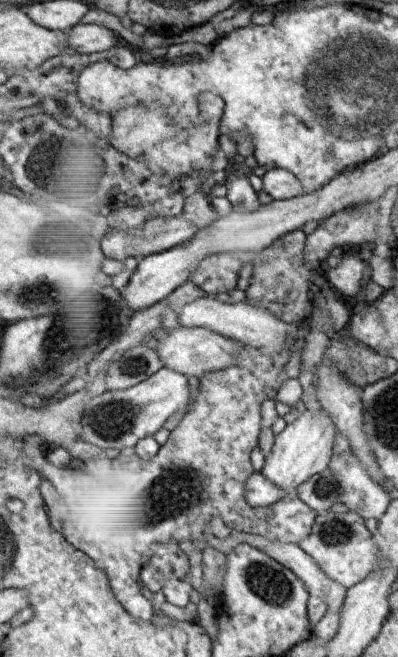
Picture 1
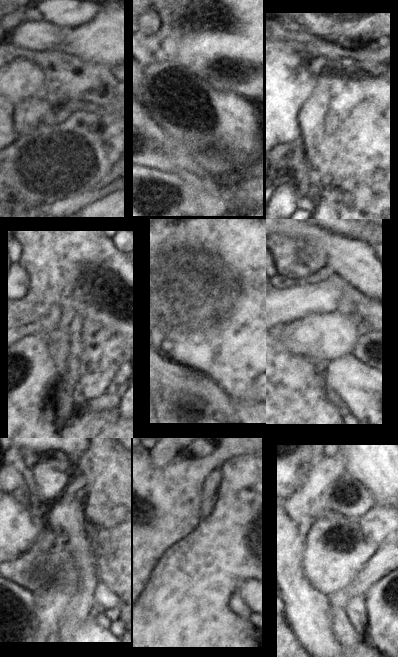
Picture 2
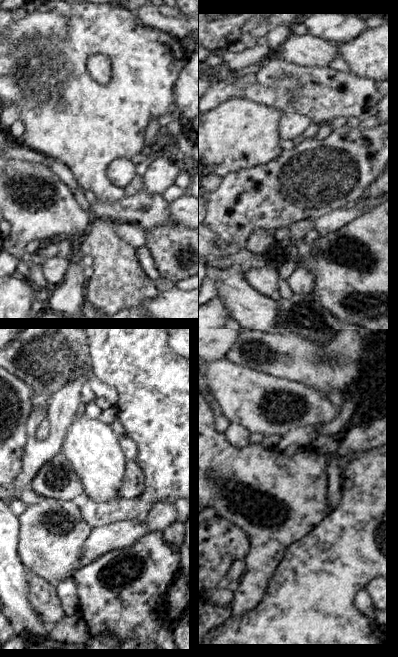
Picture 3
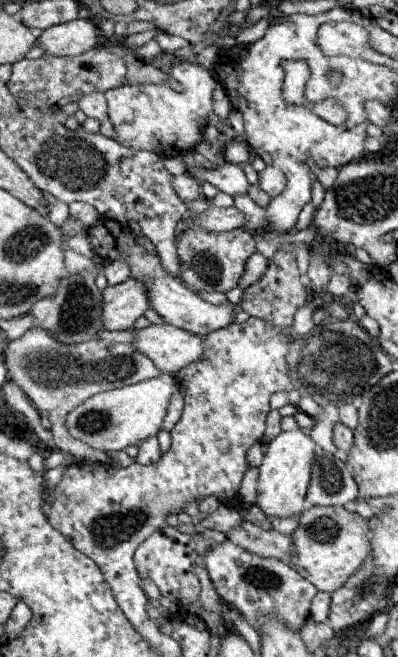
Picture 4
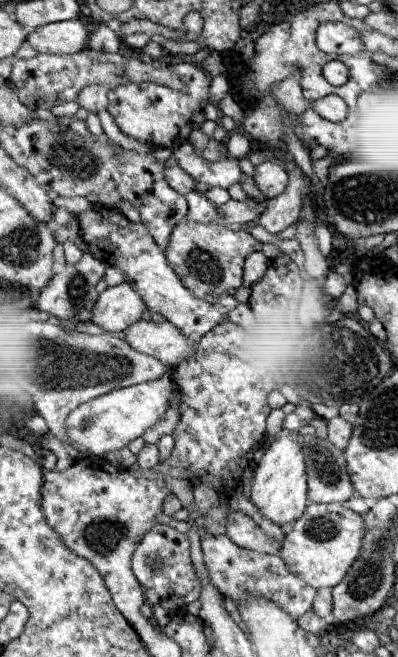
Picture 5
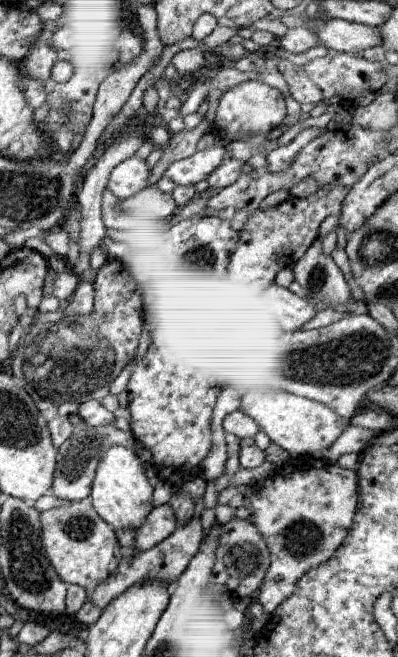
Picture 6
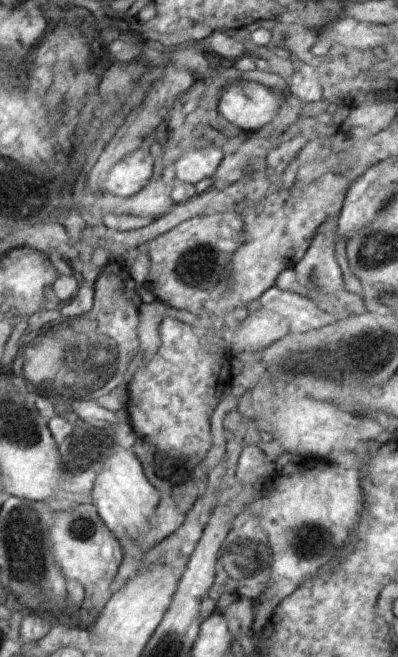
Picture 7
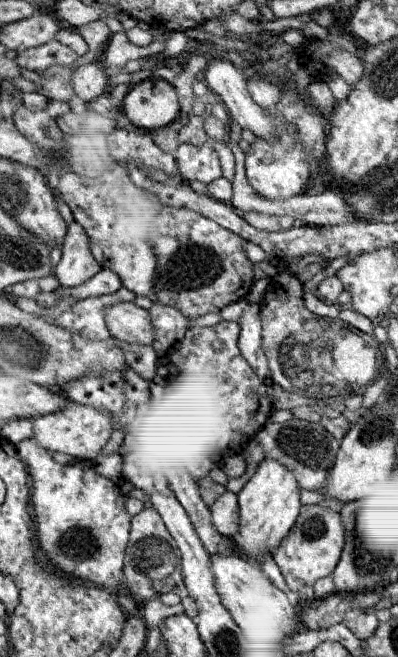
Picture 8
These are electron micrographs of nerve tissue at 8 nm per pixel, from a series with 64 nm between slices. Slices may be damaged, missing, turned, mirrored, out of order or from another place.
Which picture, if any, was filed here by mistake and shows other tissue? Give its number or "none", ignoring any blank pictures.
none

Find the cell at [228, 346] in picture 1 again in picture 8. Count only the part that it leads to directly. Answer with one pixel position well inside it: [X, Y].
[128, 324]

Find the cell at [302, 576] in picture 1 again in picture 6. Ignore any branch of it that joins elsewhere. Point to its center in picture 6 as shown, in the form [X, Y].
[158, 526]

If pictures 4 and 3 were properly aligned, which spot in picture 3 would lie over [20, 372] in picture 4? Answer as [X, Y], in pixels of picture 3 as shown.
[364, 359]

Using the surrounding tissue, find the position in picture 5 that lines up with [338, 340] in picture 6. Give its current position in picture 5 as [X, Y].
[59, 340]

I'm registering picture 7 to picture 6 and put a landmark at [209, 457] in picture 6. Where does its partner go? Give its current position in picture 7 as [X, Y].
[209, 457]

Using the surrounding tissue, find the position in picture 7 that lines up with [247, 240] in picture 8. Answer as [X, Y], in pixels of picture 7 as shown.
[150, 240]

